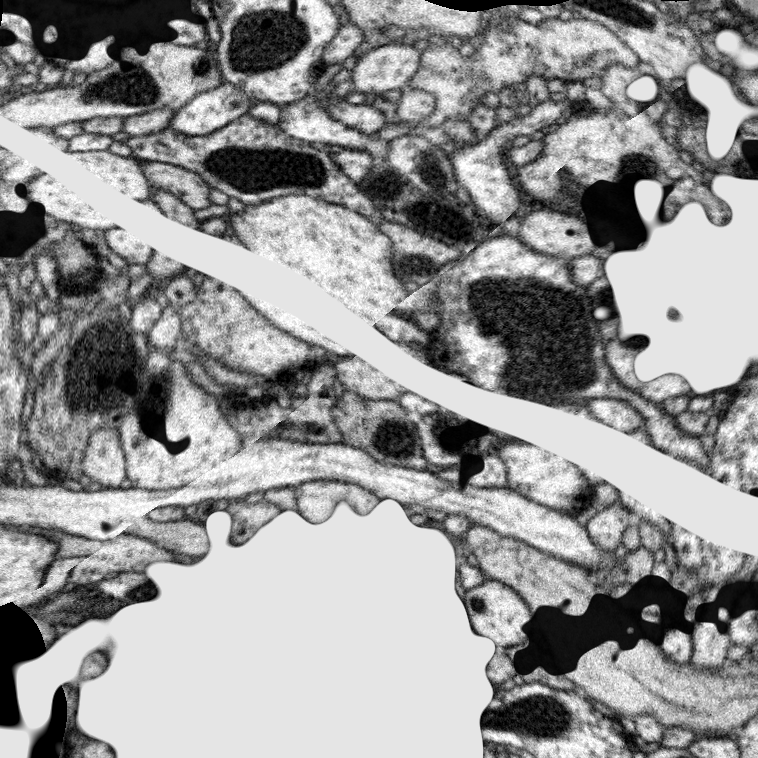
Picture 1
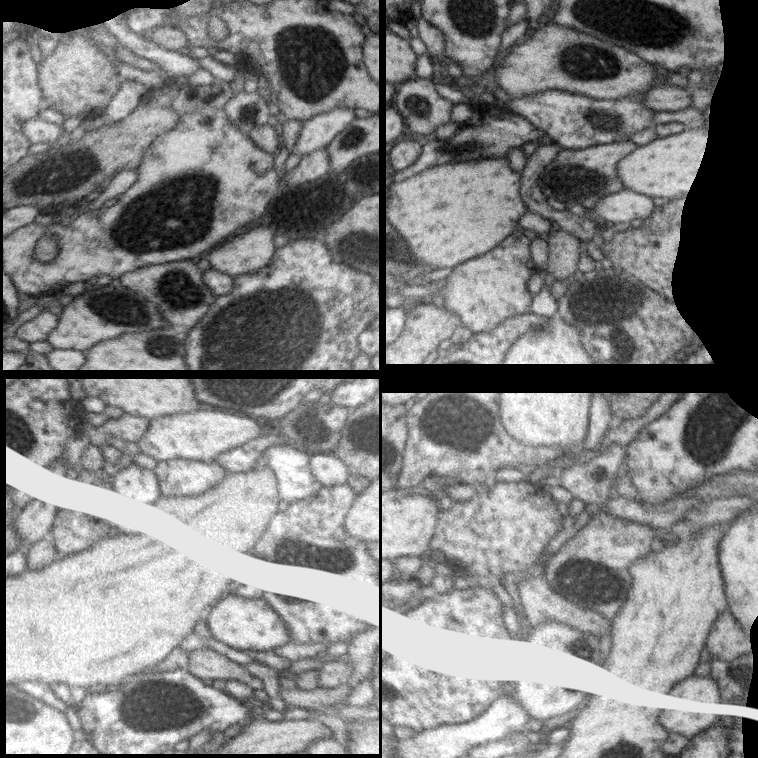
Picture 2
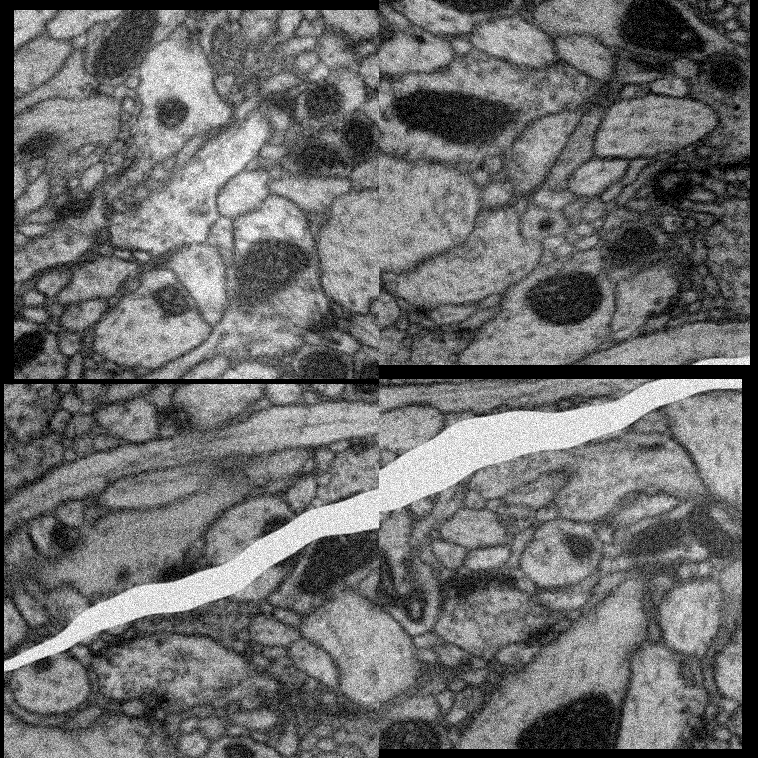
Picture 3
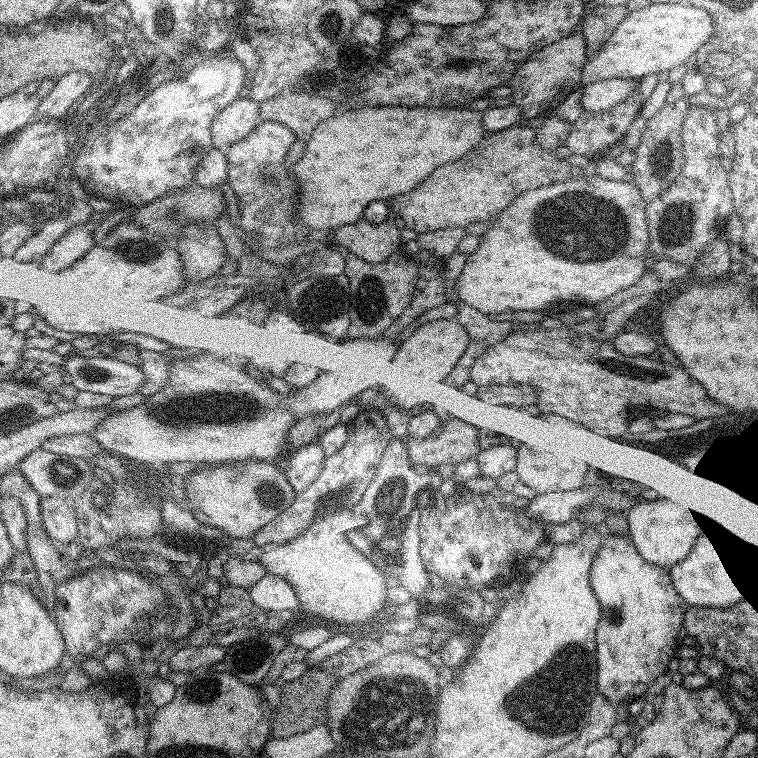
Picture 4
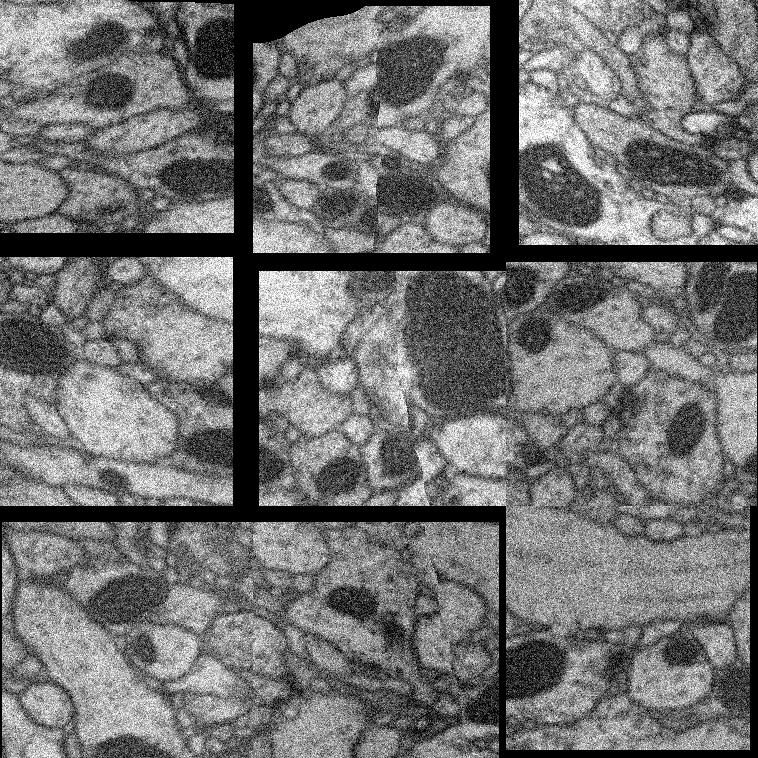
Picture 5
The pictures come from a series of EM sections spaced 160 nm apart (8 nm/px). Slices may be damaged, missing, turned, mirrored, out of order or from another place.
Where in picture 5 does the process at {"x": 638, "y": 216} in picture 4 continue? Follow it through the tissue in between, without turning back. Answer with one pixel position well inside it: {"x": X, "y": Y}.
{"x": 110, "y": 416}

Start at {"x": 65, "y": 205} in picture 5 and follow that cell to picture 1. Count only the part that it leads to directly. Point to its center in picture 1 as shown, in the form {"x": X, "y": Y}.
{"x": 190, "y": 188}

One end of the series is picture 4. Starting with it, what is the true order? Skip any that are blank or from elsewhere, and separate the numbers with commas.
4, 3, 1, 5, 2

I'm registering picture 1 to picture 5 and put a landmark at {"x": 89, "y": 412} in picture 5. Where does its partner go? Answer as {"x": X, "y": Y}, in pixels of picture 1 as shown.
{"x": 156, "y": 454}

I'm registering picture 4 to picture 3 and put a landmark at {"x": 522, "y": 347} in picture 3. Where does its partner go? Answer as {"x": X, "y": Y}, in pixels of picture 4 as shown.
{"x": 536, "y": 276}

